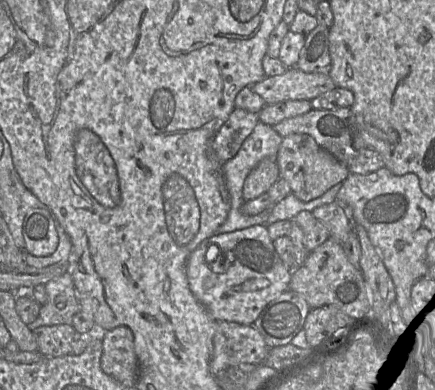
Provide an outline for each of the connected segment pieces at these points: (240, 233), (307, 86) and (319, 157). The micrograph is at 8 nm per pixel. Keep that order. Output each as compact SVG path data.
M252 225L233 232L214 234L203 240L189 255L186 275L189 288L217 321L253 325L265 306L289 289L292 270L288 269L277 254L274 241L269 237L266 225Z
M290 67L281 75L266 76L251 85L252 90L262 97L266 104L286 100L309 100L336 87L325 73L306 73Z
M296 133L282 138L276 162L279 167L279 178L286 180L291 192L301 201L308 202L322 196L334 185L343 182L349 175L347 165L321 148L308 134Z

